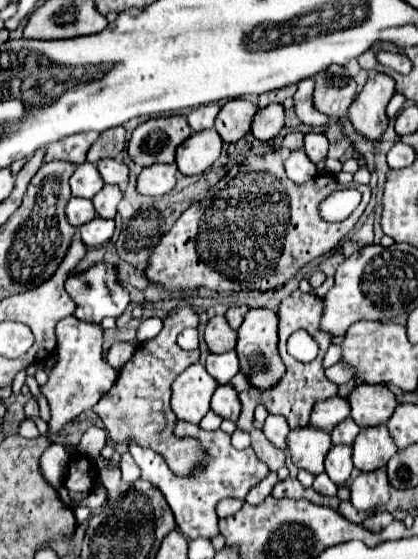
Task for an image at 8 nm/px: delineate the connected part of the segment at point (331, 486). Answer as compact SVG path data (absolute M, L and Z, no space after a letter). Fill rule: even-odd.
M322 472L322 474L318 474L318 476L314 478L314 490L316 490L318 494L324 494L324 496L336 496L338 486Z

